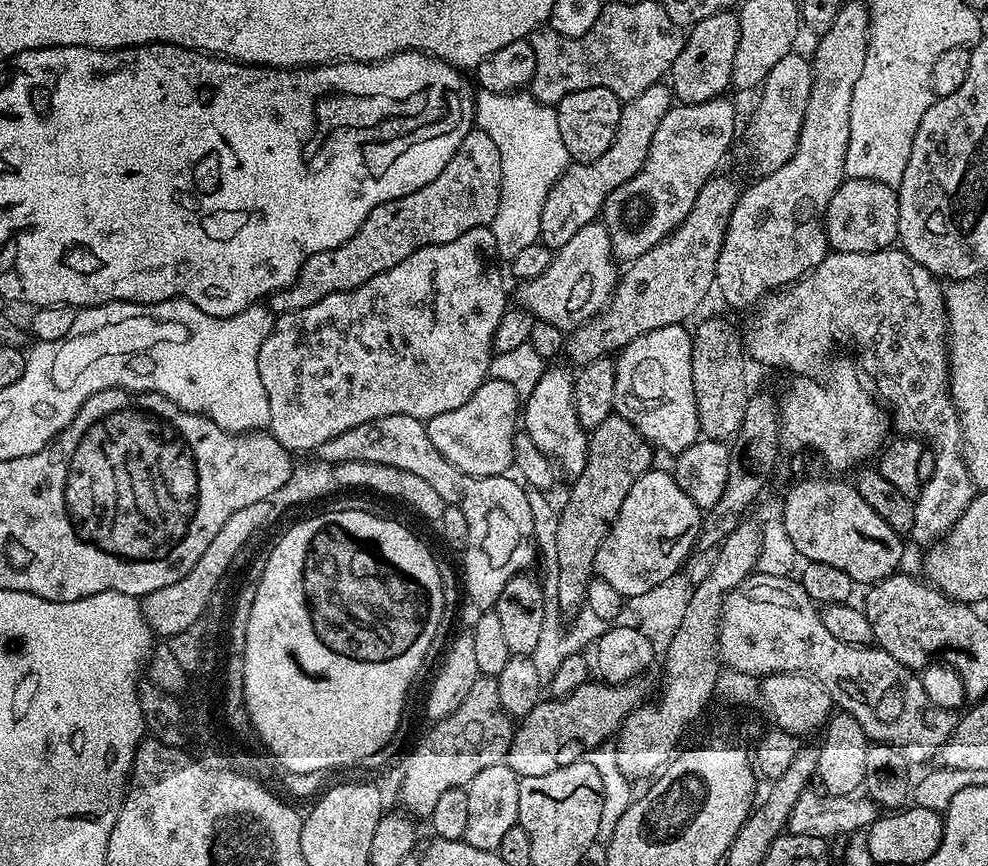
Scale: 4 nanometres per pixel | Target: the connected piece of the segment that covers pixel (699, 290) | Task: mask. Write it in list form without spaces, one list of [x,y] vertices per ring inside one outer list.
[[[717,174],[711,176],[702,186],[698,198],[694,198],[694,206],[690,206],[690,214],[665,240],[658,242],[646,254],[631,261],[628,268],[619,273],[616,289],[611,300],[599,314],[592,316],[582,326],[578,326],[566,336],[566,357],[569,365],[583,366],[593,364],[595,360],[603,360],[619,353],[634,338],[642,334],[650,334],[650,330],[662,330],[662,326],[674,326],[684,324],[700,308],[700,303],[708,296],[708,291],[713,291],[716,283],[716,267],[718,266],[718,254],[722,254],[722,242],[730,222],[730,214],[734,214],[738,187],[728,176]]]

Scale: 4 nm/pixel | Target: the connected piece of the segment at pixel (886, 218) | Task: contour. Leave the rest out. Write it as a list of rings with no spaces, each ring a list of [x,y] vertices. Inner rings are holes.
[[[845,179],[834,190],[824,215],[824,233],[834,252],[880,252],[898,240],[898,198],[896,188],[873,180]]]

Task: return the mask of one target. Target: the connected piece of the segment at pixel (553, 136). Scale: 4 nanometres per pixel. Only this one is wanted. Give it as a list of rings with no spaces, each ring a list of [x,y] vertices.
[[[548,116],[548,120],[536,122],[536,128],[496,128],[498,124],[486,124],[490,139],[498,146],[502,158],[502,190],[498,202],[498,214],[491,222],[492,233],[496,239],[497,253],[504,258],[518,254],[518,250],[537,243],[540,238],[542,206],[546,206],[546,194],[554,182],[569,166],[568,151],[558,131],[558,118]]]

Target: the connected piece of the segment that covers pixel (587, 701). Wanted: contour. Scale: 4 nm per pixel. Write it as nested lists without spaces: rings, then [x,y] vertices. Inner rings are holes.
[[[637,678],[627,680],[624,684],[589,682],[578,686],[578,690],[574,690],[569,696],[541,699],[540,703],[534,706],[534,710],[530,710],[530,714],[526,714],[515,725],[506,761],[510,770],[514,770],[519,777],[537,776],[550,774],[562,766],[570,766],[575,760],[585,759],[594,749],[609,743],[619,732],[624,719],[649,699],[646,681],[647,679]]]

